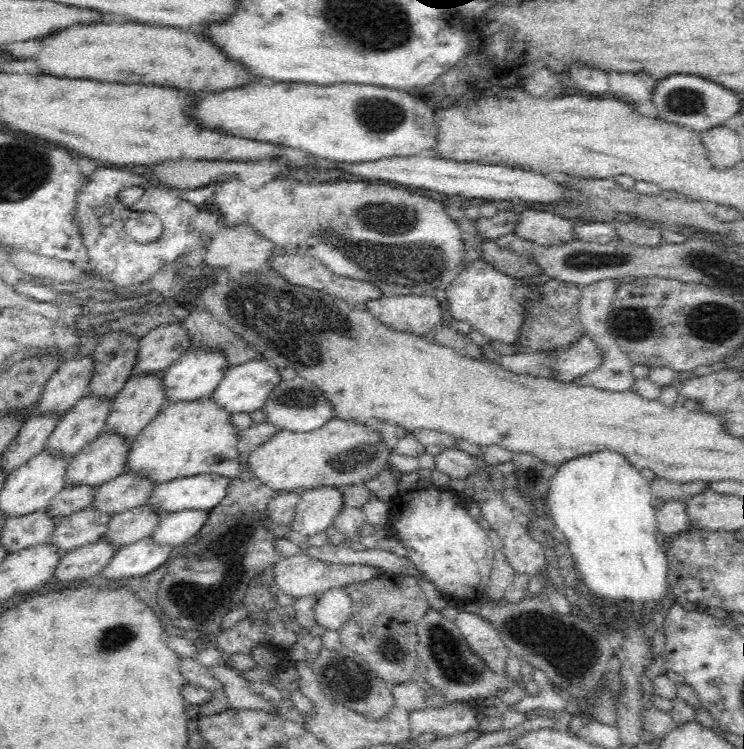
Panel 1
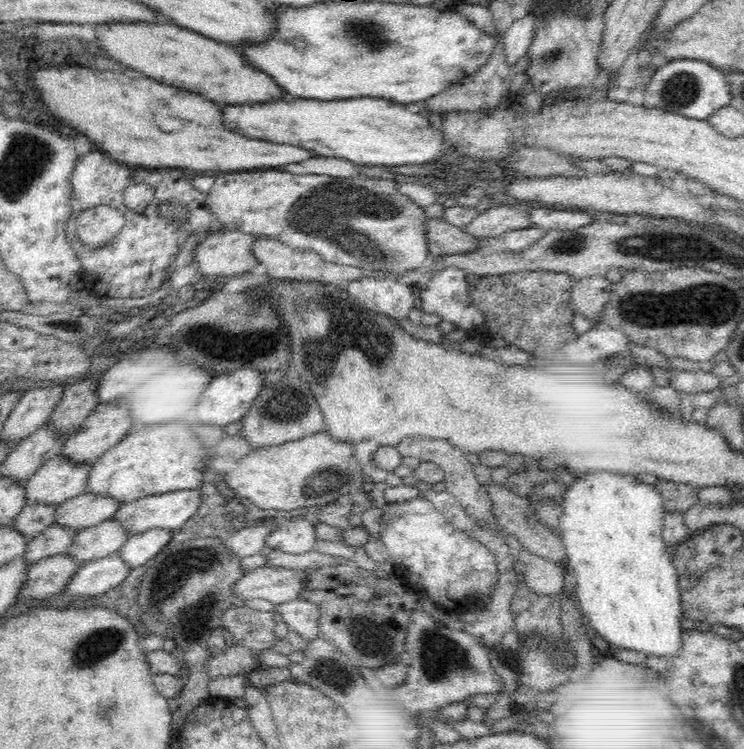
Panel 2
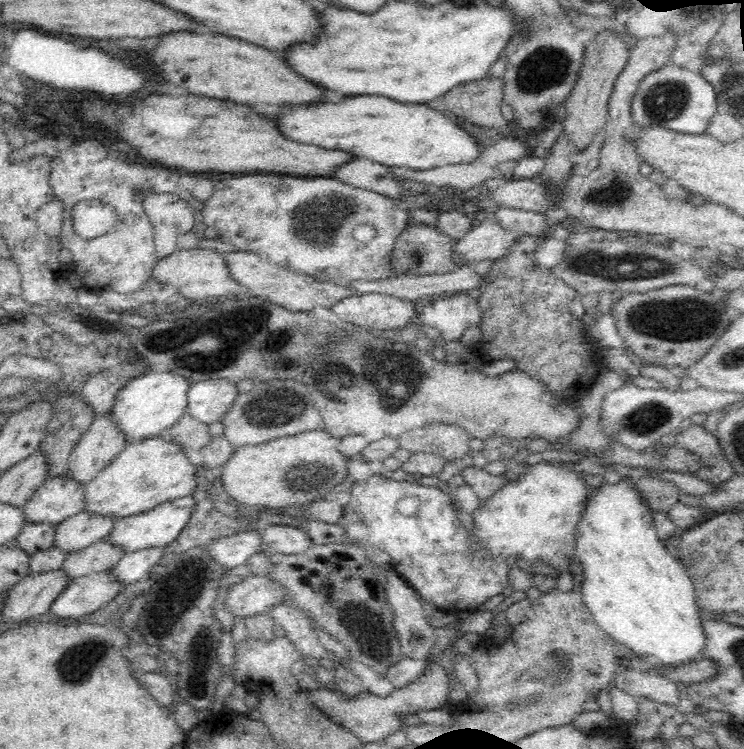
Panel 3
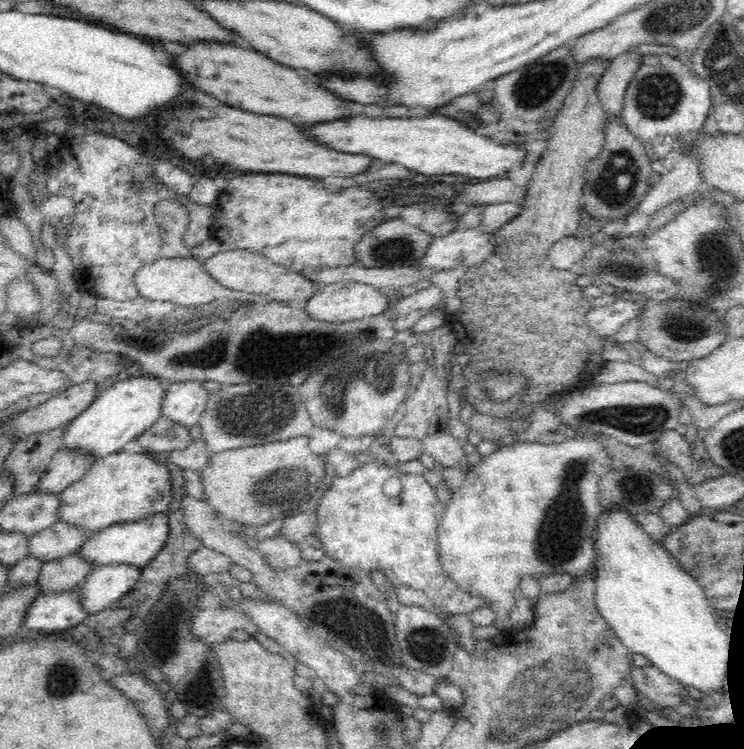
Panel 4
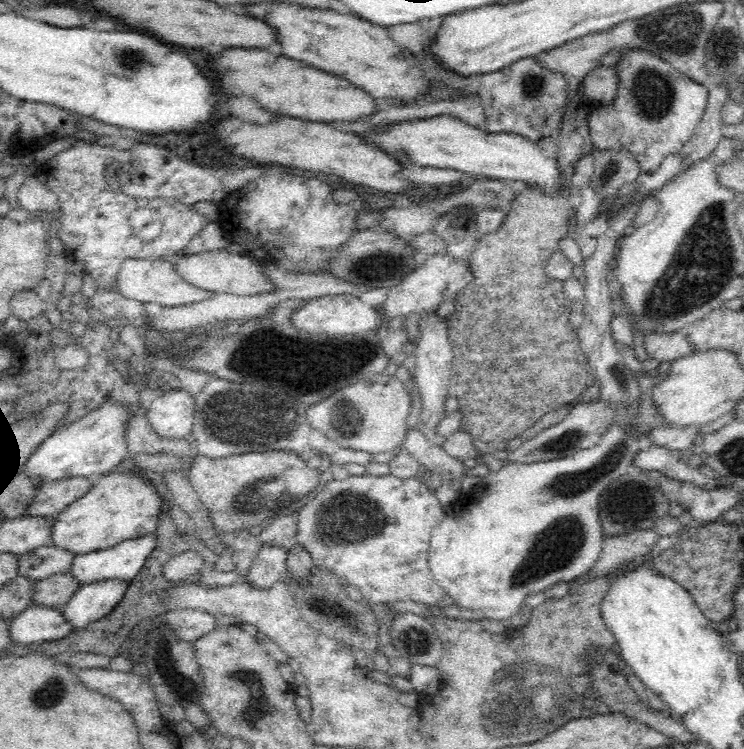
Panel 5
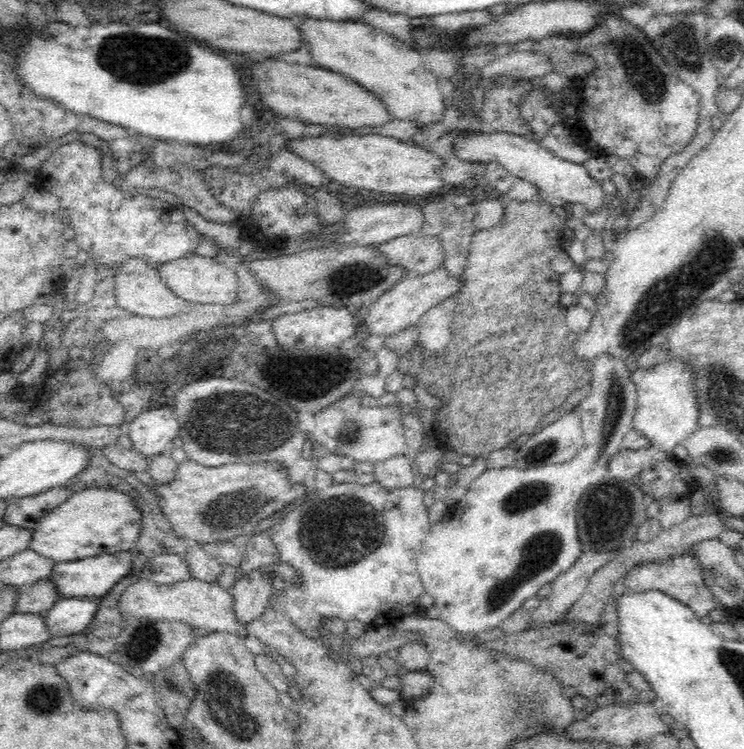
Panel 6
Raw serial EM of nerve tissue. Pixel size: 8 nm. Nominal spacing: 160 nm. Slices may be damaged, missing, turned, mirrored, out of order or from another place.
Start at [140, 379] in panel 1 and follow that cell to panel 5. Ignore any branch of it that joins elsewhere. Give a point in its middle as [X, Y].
[54, 496]

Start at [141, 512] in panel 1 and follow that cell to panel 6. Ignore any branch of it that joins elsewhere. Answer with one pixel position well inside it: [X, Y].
[36, 599]

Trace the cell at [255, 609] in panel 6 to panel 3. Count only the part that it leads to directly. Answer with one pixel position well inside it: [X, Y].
[288, 540]

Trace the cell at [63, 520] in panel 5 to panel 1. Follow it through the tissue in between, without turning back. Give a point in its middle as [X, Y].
[192, 438]

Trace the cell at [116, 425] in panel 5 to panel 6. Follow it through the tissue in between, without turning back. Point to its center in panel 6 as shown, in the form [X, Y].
[38, 466]

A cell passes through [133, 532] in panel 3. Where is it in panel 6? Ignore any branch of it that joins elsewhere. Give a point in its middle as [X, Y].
[89, 578]

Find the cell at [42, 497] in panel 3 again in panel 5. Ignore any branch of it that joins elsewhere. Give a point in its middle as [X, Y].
[17, 536]

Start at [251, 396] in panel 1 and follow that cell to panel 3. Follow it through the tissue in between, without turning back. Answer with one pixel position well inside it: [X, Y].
[208, 402]

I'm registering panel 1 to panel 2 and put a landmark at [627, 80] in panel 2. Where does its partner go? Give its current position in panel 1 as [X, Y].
[623, 89]

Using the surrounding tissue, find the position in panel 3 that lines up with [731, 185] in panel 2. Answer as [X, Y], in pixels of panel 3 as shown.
[726, 200]

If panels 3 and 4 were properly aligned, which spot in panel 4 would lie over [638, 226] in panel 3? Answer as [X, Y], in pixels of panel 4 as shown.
[650, 227]

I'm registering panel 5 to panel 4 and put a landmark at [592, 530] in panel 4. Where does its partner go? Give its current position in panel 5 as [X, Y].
[594, 539]

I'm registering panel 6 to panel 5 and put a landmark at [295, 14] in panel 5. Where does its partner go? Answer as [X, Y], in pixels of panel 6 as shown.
[298, 14]

